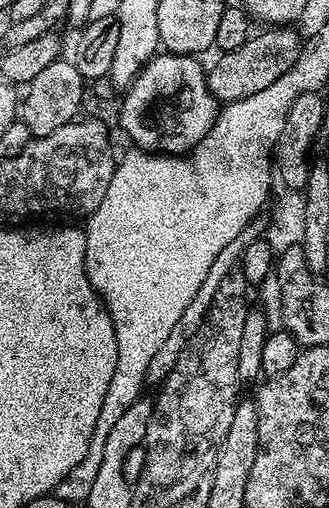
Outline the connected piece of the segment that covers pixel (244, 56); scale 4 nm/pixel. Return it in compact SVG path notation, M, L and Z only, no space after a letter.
M266 27L263 33L255 32L244 43L244 47L236 47L236 51L228 51L221 54L214 66L209 66L206 74L206 82L212 91L212 95L220 103L229 103L248 99L248 95L256 95L276 83L288 67L296 63L304 48L304 41L298 38L294 27Z

